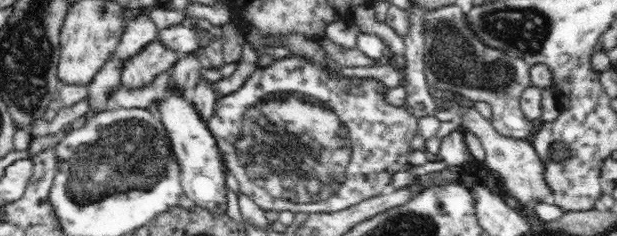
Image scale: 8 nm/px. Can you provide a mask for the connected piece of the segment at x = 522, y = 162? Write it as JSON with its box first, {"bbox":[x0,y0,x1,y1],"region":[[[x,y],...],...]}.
{"bbox":[458,107,554,206],"region":[[[474,107],[459,108],[459,110],[460,113],[458,114],[462,122],[462,128],[477,136],[485,150],[485,164],[501,176],[502,186],[503,188],[507,186],[507,191],[511,196],[515,197],[523,206],[527,206],[531,201],[535,204],[540,201],[554,204],[552,192],[543,176],[544,162],[536,155],[535,149],[529,140],[499,134],[491,124],[491,119],[483,117]]]}

